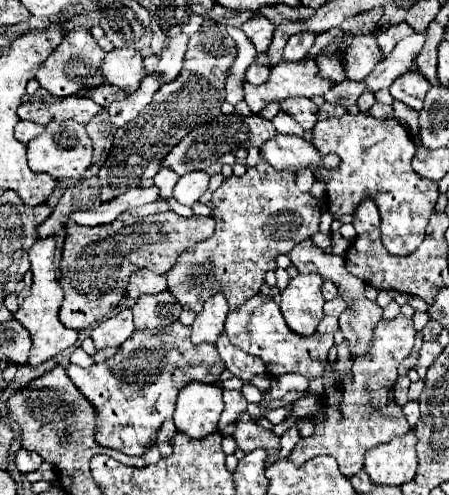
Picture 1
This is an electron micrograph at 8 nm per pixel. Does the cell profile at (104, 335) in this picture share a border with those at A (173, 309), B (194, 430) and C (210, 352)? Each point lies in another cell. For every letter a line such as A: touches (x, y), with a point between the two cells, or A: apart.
A: touches (133, 318)
B: apart
C: touches (126, 338)

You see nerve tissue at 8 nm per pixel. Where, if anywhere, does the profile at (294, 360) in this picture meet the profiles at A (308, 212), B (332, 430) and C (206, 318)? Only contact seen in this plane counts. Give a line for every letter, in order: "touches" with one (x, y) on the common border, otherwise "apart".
A: touches (245, 301)
B: touches (324, 367)
C: touches (225, 319)

